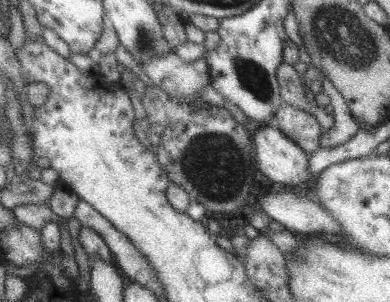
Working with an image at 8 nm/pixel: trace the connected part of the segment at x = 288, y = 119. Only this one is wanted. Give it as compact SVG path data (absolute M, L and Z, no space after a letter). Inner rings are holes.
M281 102L273 112L273 124L283 132L297 147L305 153L313 153L319 148L319 136L322 134L317 120L303 108L297 108Z

